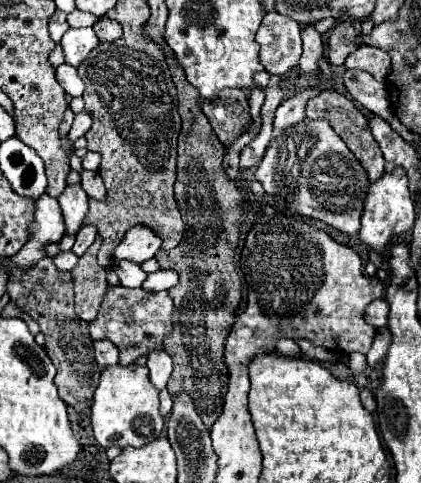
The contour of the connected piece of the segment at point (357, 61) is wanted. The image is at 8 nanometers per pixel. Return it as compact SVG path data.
M360 45L352 55L346 57L346 69L360 69L372 73L380 83L386 81L390 73L390 55L378 47Z

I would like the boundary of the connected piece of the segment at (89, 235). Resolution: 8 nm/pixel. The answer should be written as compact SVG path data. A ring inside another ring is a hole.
M84 225L84 227L78 231L78 235L76 235L76 243L74 243L72 251L74 251L78 257L84 255L84 251L94 243L96 235L98 235L98 231L94 229L94 225Z

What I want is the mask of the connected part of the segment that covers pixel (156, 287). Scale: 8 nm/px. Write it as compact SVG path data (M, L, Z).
M160 269L156 273L150 273L142 287L146 291L164 291L164 289L168 291L176 283L178 283L178 271L174 271L174 269Z

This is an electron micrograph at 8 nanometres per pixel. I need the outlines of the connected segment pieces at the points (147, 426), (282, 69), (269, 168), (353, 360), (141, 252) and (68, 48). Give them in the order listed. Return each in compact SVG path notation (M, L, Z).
M138 363L106 367L92 397L92 429L98 445L140 447L158 439L164 429L164 419L160 417L158 407L158 391L150 383L146 367Z
M266 13L256 33L260 43L260 61L272 75L284 75L298 65L302 55L300 25L280 13Z
M304 119L280 133L268 145L256 169L256 179L282 211L322 221L348 235L360 231L364 199L370 187L368 173L334 129L330 129L328 121Z
M352 352L348 353L349 363L348 366L352 372L365 374L366 369L366 357L365 355L360 355L361 353Z
M134 225L126 231L124 239L114 249L114 259L128 259L134 263L144 263L152 259L162 247L162 239L146 225Z
M86 27L86 29L68 29L64 33L62 41L60 41L60 45L64 49L66 63L72 65L72 67L78 67L98 43L100 41L98 41L98 37L96 37L92 27Z

